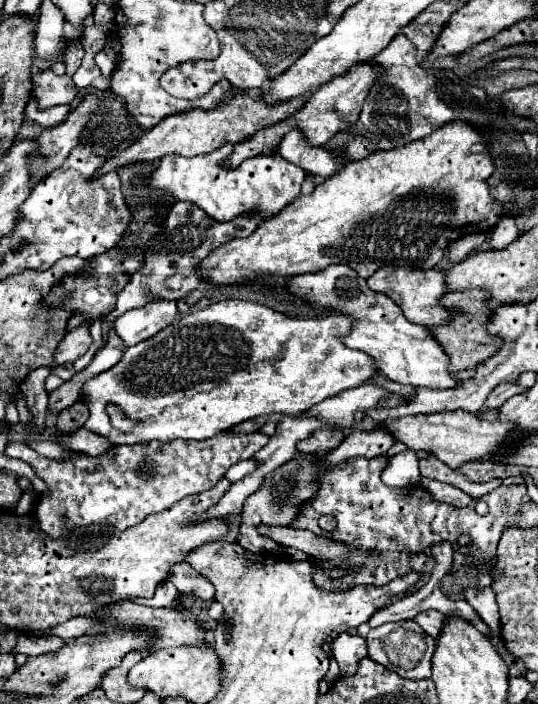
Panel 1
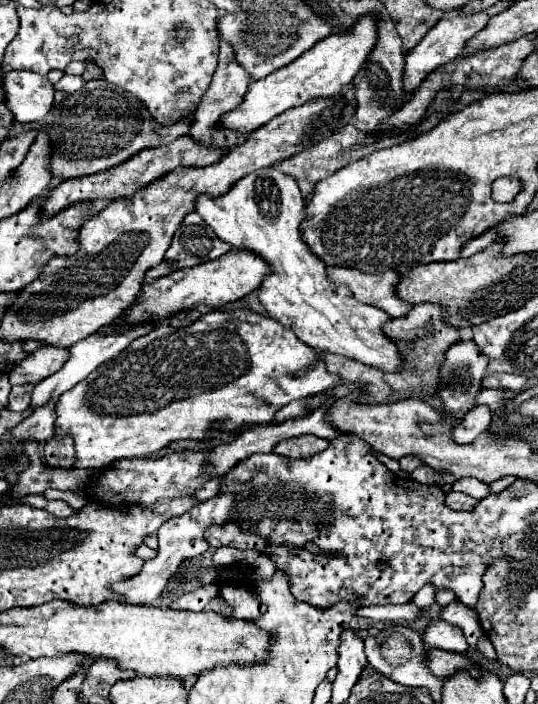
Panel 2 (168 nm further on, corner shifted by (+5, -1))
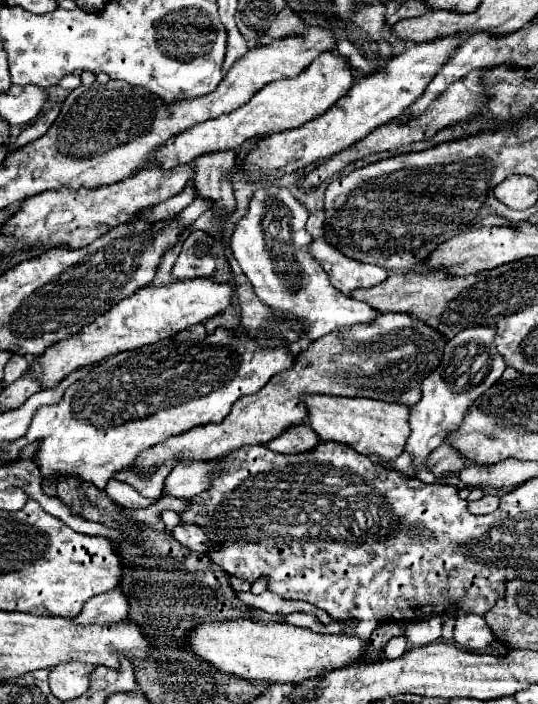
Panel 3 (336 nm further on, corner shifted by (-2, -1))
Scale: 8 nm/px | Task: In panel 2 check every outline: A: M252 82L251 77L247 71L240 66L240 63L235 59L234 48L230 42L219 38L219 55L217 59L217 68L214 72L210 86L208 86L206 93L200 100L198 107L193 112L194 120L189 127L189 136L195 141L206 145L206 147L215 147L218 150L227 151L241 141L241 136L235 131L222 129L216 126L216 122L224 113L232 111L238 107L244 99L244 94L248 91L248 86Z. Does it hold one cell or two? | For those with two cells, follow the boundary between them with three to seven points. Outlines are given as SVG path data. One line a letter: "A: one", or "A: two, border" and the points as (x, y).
A: one

